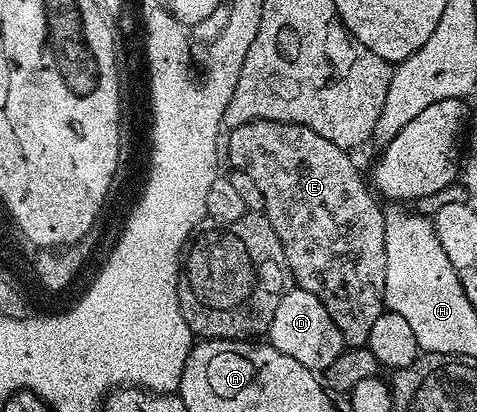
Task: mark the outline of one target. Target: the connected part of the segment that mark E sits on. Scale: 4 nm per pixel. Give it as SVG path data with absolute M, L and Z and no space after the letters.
M247 122L227 131L227 137L231 165L250 176L262 191L262 213L274 224L278 240L282 240L284 265L291 281L293 278L299 289L322 300L326 312L330 312L342 332L345 347L367 346L374 320L386 309L386 232L381 203L376 203L377 195L367 181L364 183L359 168L352 163L353 155L326 140L326 136L318 136L318 132L310 128L289 122Z

